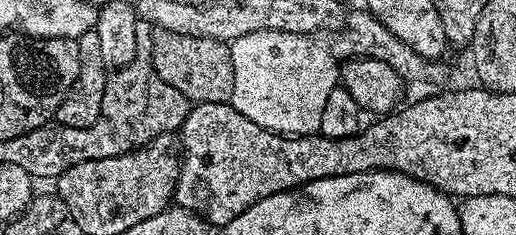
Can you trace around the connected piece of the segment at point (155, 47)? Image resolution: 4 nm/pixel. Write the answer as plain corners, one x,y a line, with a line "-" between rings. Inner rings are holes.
157,30
152,37
152,64
158,77
162,77
166,85
174,85
178,93
188,98
189,104
232,102
234,61
228,43

